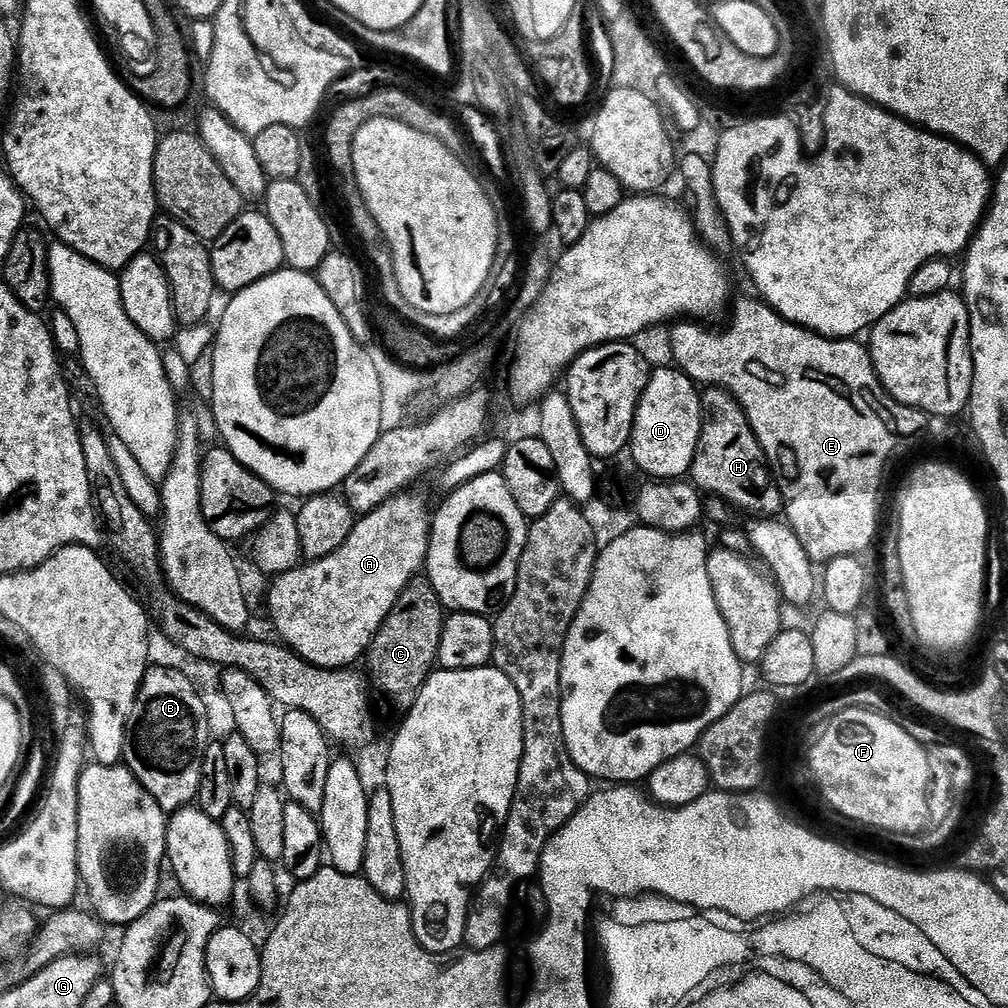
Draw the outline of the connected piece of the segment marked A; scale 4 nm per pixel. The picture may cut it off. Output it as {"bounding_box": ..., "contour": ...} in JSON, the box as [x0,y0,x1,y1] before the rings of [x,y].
{"bounding_box":[268,494,432,669],"contour":[[[401,494],[393,496],[382,506],[357,519],[352,532],[341,548],[327,556],[313,559],[291,572],[277,575],[271,582],[272,593],[268,604],[280,630],[283,643],[297,652],[303,660],[309,660],[319,668],[347,669],[356,659],[363,657],[372,646],[376,631],[384,625],[385,618],[396,607],[396,600],[413,583],[416,571],[425,567],[428,559],[428,545],[432,535],[431,519],[424,516],[424,500],[420,496]]]}

